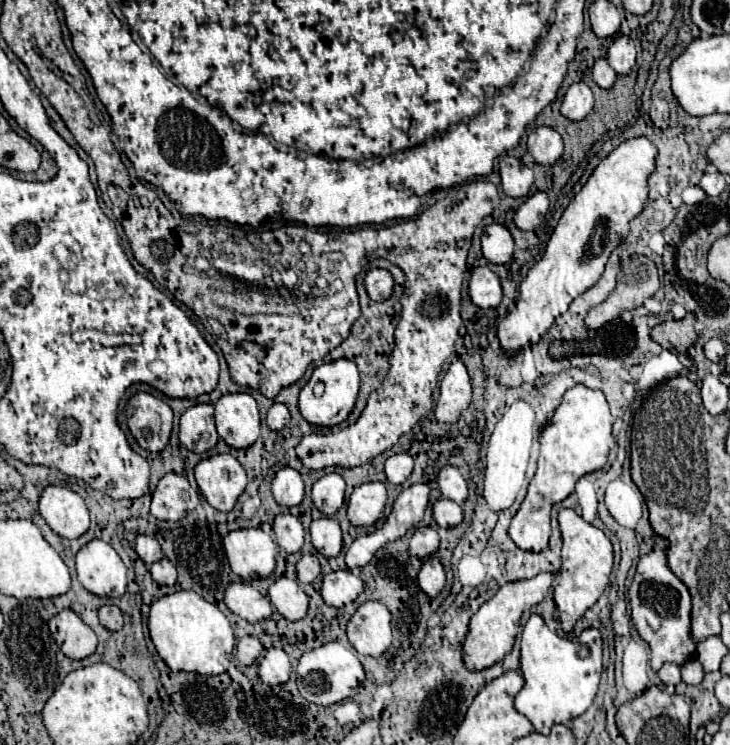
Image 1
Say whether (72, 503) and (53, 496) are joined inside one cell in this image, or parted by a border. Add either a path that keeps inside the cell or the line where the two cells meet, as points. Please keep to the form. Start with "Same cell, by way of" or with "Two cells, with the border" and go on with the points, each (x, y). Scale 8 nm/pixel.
Same cell, by way of (61, 505)

